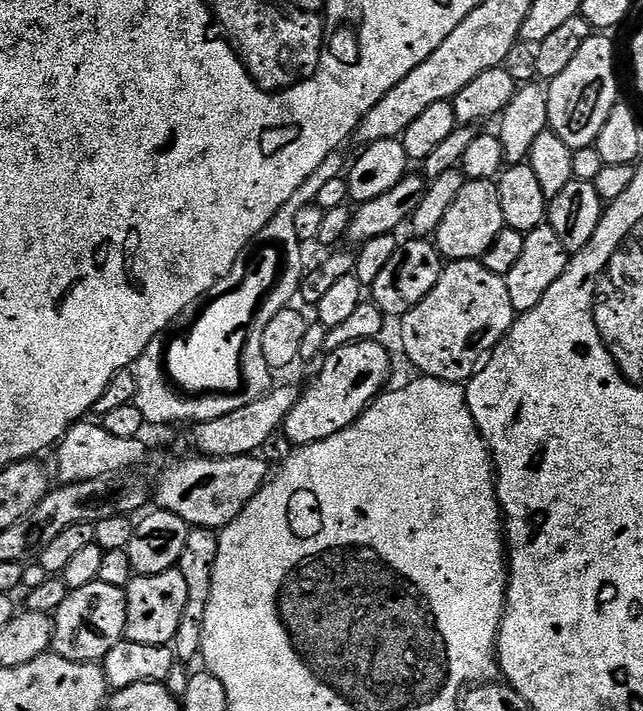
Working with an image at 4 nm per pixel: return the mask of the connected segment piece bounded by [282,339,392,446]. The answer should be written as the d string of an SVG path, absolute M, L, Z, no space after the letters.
M379 339L359 340L357 344L347 344L323 357L324 365L320 373L301 391L298 402L284 420L282 436L292 446L303 446L322 442L342 430L346 430L368 408L368 405L385 391L388 367L392 360Z

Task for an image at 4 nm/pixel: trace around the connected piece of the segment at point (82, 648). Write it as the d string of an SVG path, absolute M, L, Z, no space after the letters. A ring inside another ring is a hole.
M98 579L90 586L71 589L66 602L62 602L62 606L58 606L58 610L54 614L51 651L55 655L74 662L82 662L83 664L100 662L103 661L106 654L110 654L110 650L114 650L114 646L118 646L120 640L124 639L125 630L126 598L124 597L124 589L118 586L106 586L106 582Z

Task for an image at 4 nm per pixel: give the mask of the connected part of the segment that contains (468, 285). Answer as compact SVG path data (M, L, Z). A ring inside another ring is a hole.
M453 260L445 263L438 286L434 286L434 290L430 290L430 294L426 294L426 298L422 298L422 302L418 302L418 306L399 321L400 344L409 362L417 368L417 373L455 384L467 382L472 379L481 361L508 335L517 315L503 276L486 270L480 260Z

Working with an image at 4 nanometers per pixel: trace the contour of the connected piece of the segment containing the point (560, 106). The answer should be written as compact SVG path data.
M594 34L582 42L582 50L571 60L570 66L547 85L548 127L556 132L573 150L595 145L598 130L618 102L616 96L616 52L607 35Z

